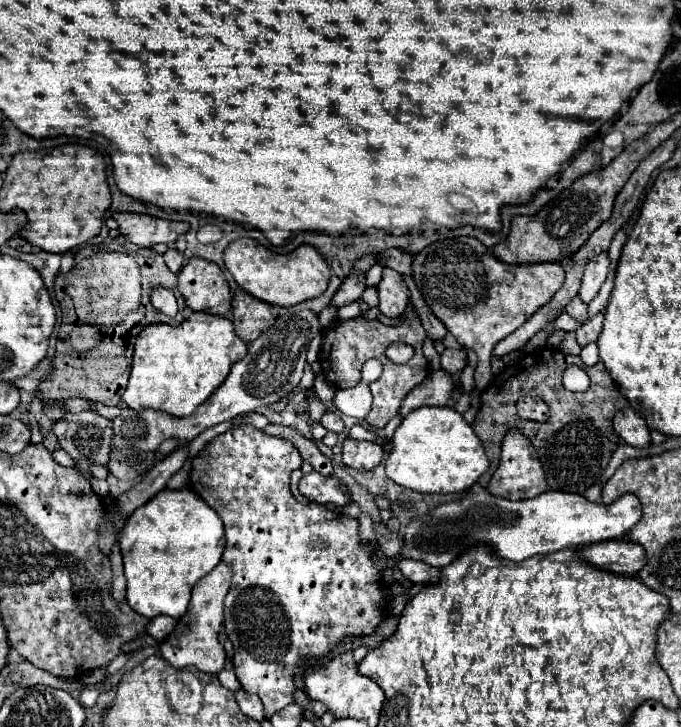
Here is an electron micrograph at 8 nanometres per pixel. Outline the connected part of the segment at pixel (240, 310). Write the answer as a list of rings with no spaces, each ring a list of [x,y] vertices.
[[[245,291],[235,293],[229,317],[235,325],[235,333],[245,343],[255,341],[263,331],[267,331],[275,323],[275,317],[271,313],[271,305],[251,297]]]

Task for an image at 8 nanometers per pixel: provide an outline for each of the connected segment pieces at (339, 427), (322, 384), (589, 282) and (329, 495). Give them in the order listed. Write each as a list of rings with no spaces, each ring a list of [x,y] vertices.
[[[325,413],[323,419],[321,419],[321,425],[323,425],[327,431],[333,431],[333,433],[337,433],[337,435],[345,429],[343,419],[341,419],[337,413]]]
[[[317,375],[313,387],[315,387],[315,391],[317,391],[317,397],[319,397],[323,403],[331,403],[331,401],[333,401],[335,387],[331,387],[331,383],[327,383],[327,379],[323,379],[323,375]]]
[[[601,253],[593,261],[589,261],[589,265],[585,267],[581,289],[579,289],[579,297],[583,299],[583,303],[591,303],[591,299],[599,293],[603,281],[607,279],[607,273],[609,273],[607,253]]]
[[[317,471],[303,475],[299,483],[299,493],[315,503],[335,503],[335,505],[347,505],[351,501],[351,495],[347,489],[341,487],[341,481],[335,477],[323,477]]]

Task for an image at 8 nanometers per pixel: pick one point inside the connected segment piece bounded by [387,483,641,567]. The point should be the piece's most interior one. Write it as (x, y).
(514, 530)

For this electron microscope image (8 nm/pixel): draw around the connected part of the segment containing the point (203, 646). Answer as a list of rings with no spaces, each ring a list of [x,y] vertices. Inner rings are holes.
[[[219,563],[211,575],[203,577],[193,591],[191,603],[187,613],[179,619],[175,631],[167,637],[167,641],[161,643],[161,655],[165,661],[169,661],[175,669],[183,669],[187,665],[197,667],[205,673],[219,673],[225,665],[225,649],[219,643],[219,633],[223,629],[223,601],[231,587],[233,571],[227,563]],[[175,643],[175,645],[169,645]]]

